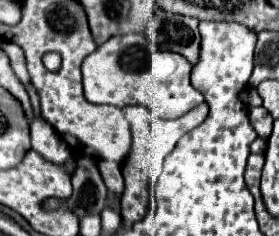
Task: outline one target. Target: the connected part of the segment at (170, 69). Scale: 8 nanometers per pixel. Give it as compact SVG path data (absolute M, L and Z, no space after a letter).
M126 34L126 36L112 36L108 42L100 44L84 62L82 62L82 78L84 78L84 96L88 102L92 104L110 104L116 106L124 112L124 106L130 108L134 104L142 104L142 106L134 106L134 108L146 108L154 118L180 118L184 116L190 108L198 106L200 102L204 102L202 94L198 90L192 88L190 84L190 74L192 74L192 64L176 52L154 52L154 46L148 46L148 36L146 34Z

